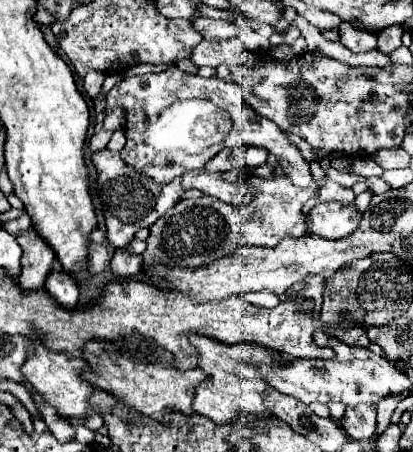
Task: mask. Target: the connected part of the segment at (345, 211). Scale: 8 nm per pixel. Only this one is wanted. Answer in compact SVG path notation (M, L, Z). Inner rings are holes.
M338 202L316 204L306 216L306 234L316 234L326 240L350 236L360 222L360 214L354 206L342 206Z

